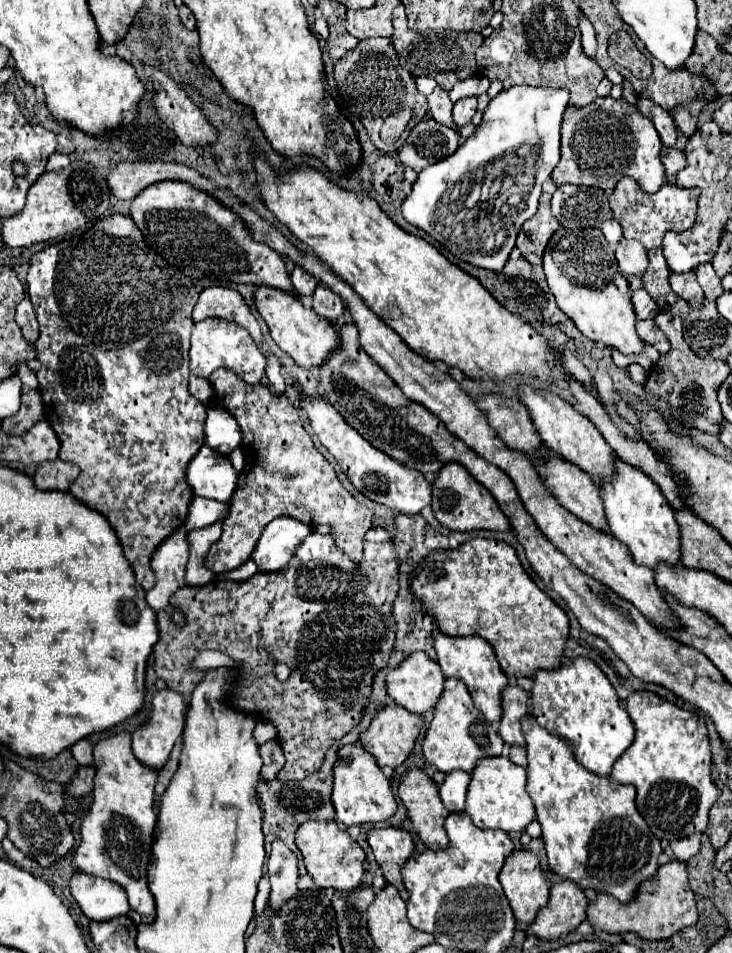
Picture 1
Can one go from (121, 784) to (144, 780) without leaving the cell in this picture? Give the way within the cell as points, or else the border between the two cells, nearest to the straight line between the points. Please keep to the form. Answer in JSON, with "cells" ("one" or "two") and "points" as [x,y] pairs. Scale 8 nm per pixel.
{"cells":"one","points":[[133,790]]}

